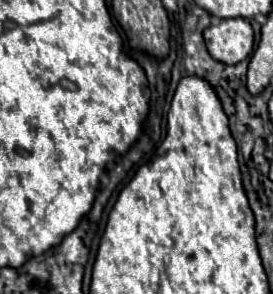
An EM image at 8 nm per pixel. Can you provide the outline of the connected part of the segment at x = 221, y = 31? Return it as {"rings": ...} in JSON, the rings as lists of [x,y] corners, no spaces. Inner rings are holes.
{"rings":[[[220,19],[204,31],[210,55],[226,65],[244,61],[254,49],[254,31],[246,19]]]}

